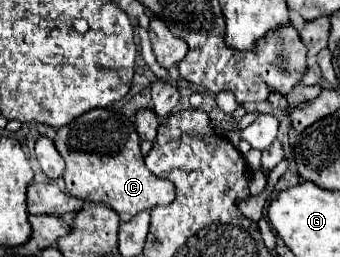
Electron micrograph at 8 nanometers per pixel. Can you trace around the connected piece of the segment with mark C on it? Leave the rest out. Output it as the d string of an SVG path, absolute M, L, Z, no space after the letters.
M91 109L69 125L57 129L53 139L55 149L67 163L65 189L71 197L89 203L103 203L117 211L121 221L131 221L141 211L151 211L157 205L169 205L175 199L173 183L157 179L143 161L139 151L139 135L131 119L111 109Z

